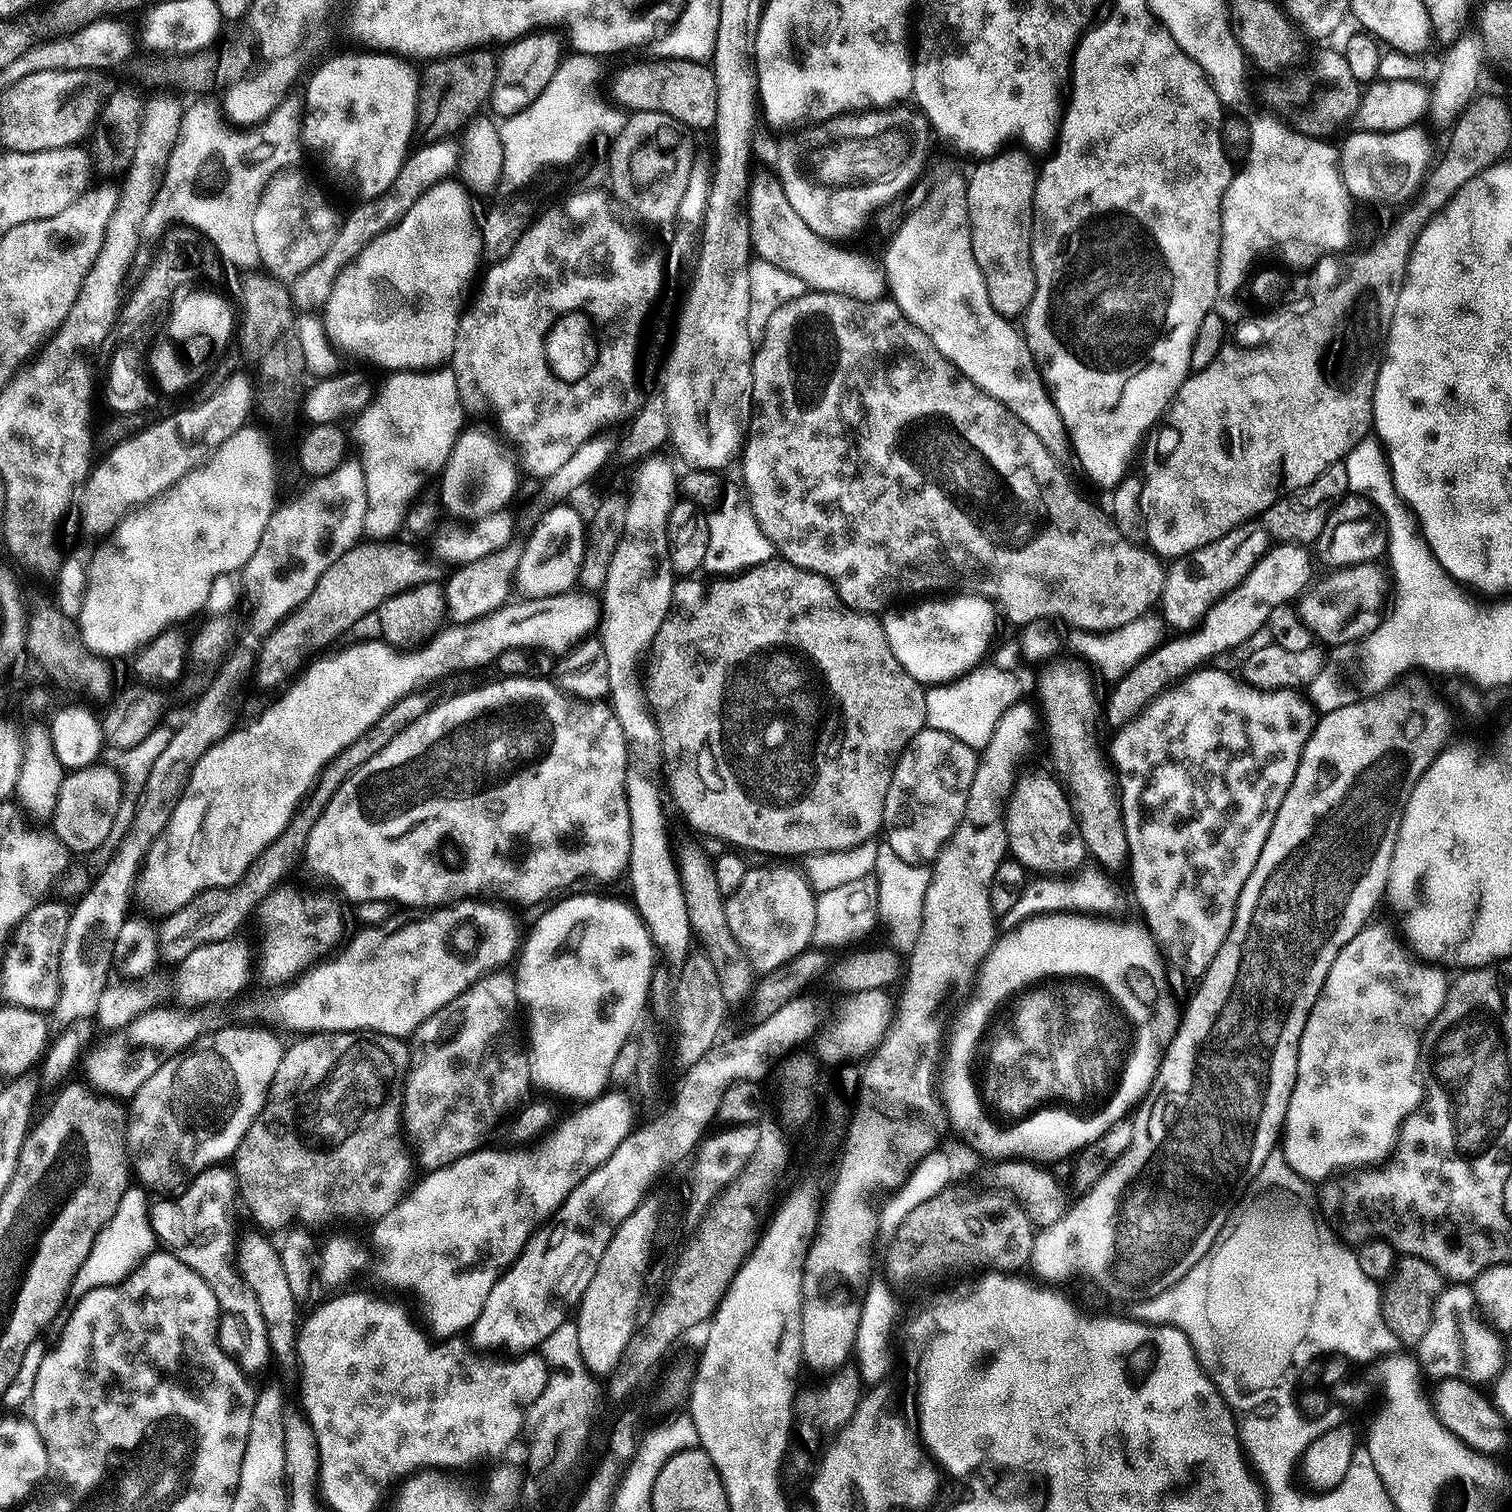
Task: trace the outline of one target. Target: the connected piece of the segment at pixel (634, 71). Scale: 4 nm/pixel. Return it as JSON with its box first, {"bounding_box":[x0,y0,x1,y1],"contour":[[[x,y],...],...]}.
{"bounding_box":[612,58,717,130],"contour":[[[647,58],[641,64],[628,64],[612,80],[612,96],[621,109],[629,113],[662,111],[684,124],[689,130],[715,126],[717,93],[715,76],[707,63],[699,60],[661,60]]]}

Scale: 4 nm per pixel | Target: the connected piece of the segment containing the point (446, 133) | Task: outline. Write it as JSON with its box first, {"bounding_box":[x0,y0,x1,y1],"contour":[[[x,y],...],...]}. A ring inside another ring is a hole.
{"bounding_box":[416,50,497,142],"contour":[[[469,50],[453,52],[451,56],[442,56],[423,65],[419,73],[420,89],[416,103],[416,132],[424,132],[424,140],[435,142],[455,137],[464,125],[481,111],[480,103],[487,101],[492,94],[492,87],[496,81],[497,57],[491,56],[488,50]]]}

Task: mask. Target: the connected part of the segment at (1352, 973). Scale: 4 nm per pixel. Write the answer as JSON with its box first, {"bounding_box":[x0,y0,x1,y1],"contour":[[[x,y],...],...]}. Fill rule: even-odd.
{"bounding_box":[1282,923,1450,1182],"contour":[[[1369,923],[1358,934],[1354,934],[1354,938],[1346,942],[1346,946],[1342,946],[1338,958],[1334,958],[1334,966],[1330,966],[1326,974],[1326,982],[1310,1010],[1310,1018],[1306,1018],[1306,1030],[1302,1030],[1302,1038],[1298,1046],[1296,1081],[1284,1119],[1282,1154],[1290,1170],[1294,1170],[1294,1174],[1298,1174],[1303,1180],[1309,1182],[1323,1182],[1339,1170],[1355,1166],[1370,1166],[1375,1162],[1383,1161],[1396,1144],[1396,1135],[1400,1133],[1401,1122],[1416,1109],[1424,1097],[1420,1039],[1424,1036],[1432,1019],[1438,1014],[1438,1010],[1442,1010],[1442,1002],[1448,993],[1450,976],[1447,976],[1449,973],[1443,967],[1414,958],[1413,953],[1398,938],[1396,941],[1395,936],[1388,929],[1376,923]]]}

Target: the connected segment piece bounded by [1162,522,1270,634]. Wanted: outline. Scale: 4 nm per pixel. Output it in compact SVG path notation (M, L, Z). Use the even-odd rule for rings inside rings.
M1249 522L1238 525L1234 530L1230 530L1230 534L1222 534L1222 538L1218 538L1198 550L1188 552L1184 556L1175 557L1175 559L1167 565L1164 573L1162 615L1167 627L1172 630L1174 630L1174 628L1180 628L1176 630L1184 634L1193 631L1193 629L1199 625L1200 621L1204 619L1206 613L1208 613L1219 600L1223 599L1228 592L1234 590L1243 582L1246 574L1250 574L1250 570L1264 557L1269 547L1270 537L1267 530L1264 529L1264 525L1260 522Z

